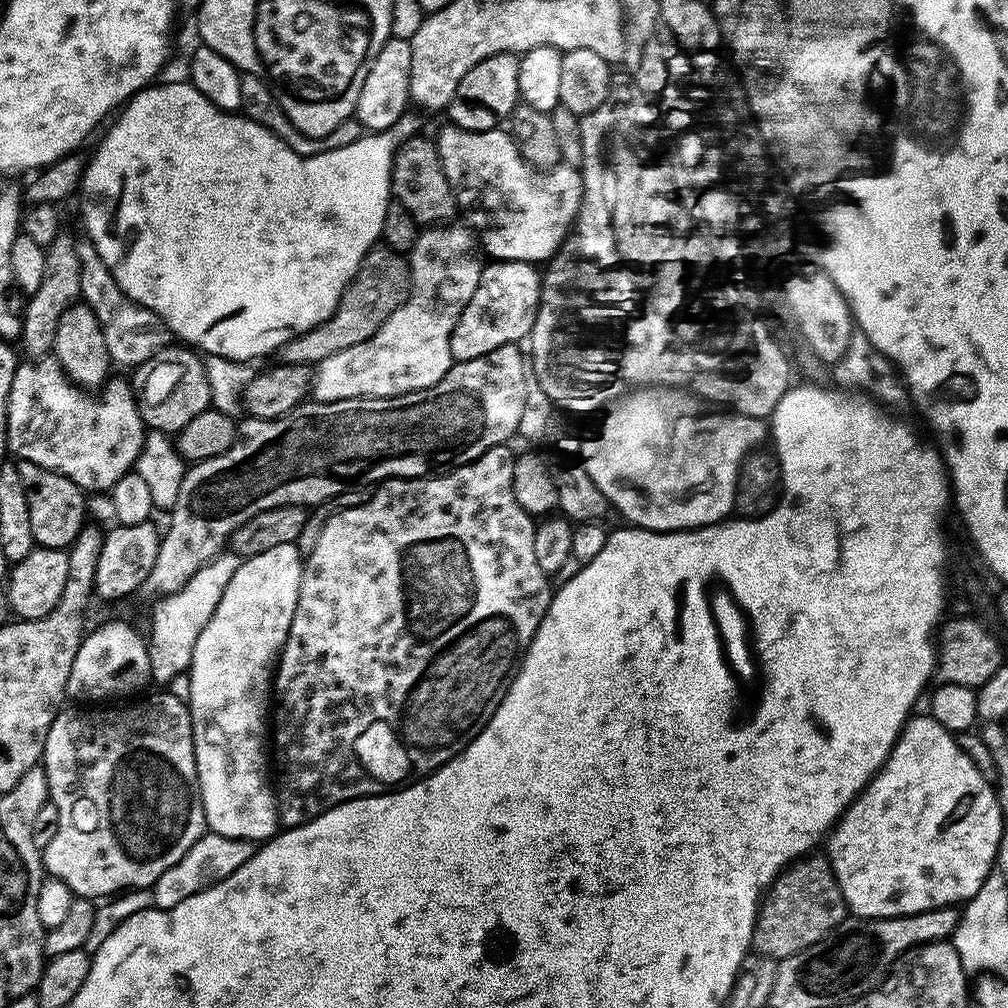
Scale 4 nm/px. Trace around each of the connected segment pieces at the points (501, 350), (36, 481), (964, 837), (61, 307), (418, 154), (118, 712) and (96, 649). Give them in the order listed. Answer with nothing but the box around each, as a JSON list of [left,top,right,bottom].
[[139,344,530,602],[16,460,86,548],[826,714,1002,918],[19,234,82,358],[392,134,458,226],[42,690,206,898],[68,620,152,702]]

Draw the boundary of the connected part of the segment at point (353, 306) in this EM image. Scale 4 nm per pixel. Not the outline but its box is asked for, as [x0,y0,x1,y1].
[278,248,411,366]

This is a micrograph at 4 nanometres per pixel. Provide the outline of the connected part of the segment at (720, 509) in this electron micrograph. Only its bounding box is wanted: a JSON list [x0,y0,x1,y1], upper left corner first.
[578,386,766,532]

